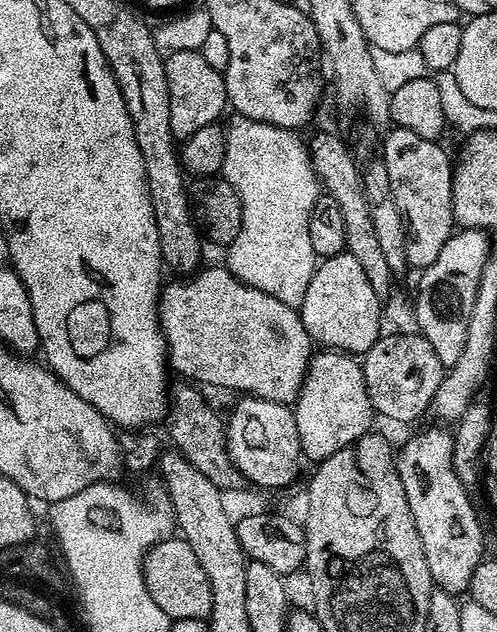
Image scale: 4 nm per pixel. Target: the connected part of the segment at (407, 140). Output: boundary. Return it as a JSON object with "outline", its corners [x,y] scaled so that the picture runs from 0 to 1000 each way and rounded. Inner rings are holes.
{"outline":[[[789,199],[783,212],[769,218],[769,248],[777,272],[785,278],[785,299],[809,335],[813,372],[817,373],[817,411],[823,422],[851,424],[881,411],[881,399],[913,369],[909,334],[911,252],[901,252],[883,223],[849,222],[817,203]]]}

